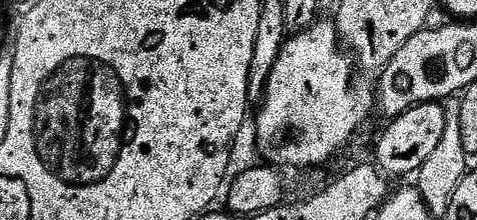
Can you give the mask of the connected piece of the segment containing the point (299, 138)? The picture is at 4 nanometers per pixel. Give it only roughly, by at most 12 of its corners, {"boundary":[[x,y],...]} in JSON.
{"boundary":[[332,20],[286,40],[257,113],[266,162],[325,165],[369,121]]}

